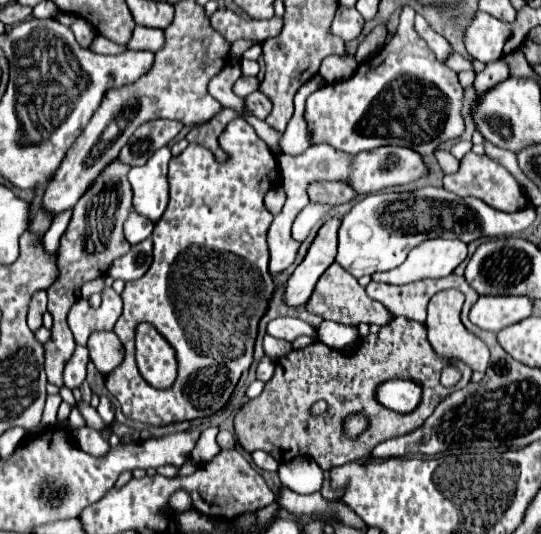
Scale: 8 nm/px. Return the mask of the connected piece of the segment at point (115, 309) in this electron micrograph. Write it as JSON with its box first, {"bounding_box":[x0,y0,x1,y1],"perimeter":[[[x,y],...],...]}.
{"bounding_box":[67,288,121,344],"perimeter":[[[113,288],[101,292],[101,306],[92,308],[87,299],[80,298],[71,307],[67,323],[77,344],[85,344],[89,334],[95,330],[111,330],[121,316],[121,296]]]}

